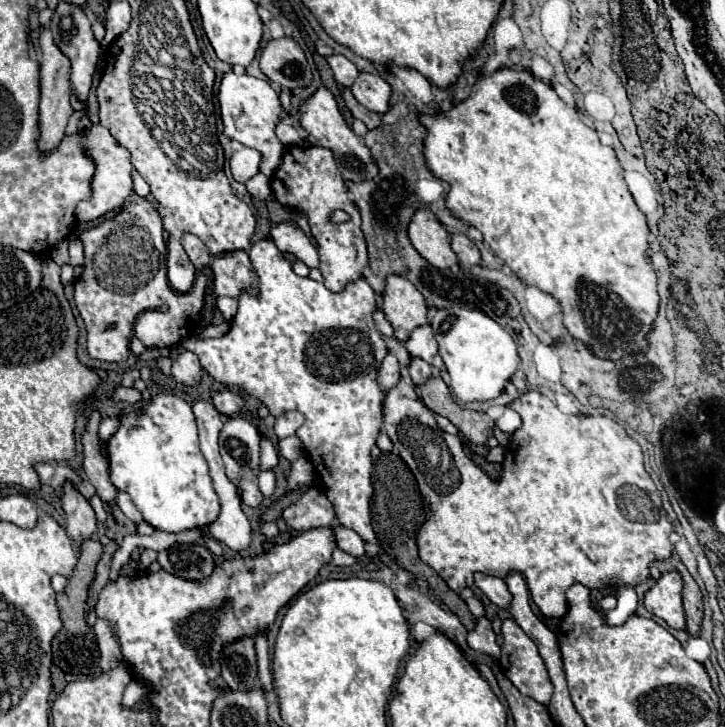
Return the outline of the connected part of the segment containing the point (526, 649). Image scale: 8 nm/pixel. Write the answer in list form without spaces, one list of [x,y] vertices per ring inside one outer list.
[[[504,619],[502,621],[502,639],[500,656],[500,668],[502,673],[514,683],[514,687],[522,693],[532,697],[534,701],[548,705],[550,695],[552,695],[552,681],[548,677],[546,665],[538,653],[536,643],[522,631],[522,627],[518,627],[518,623],[514,623],[514,619]]]

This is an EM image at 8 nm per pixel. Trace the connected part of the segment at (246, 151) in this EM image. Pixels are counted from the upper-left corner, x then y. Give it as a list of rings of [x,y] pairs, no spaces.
[[[242,147],[230,157],[230,173],[238,183],[246,183],[250,177],[258,173],[260,165],[260,153],[250,147]]]

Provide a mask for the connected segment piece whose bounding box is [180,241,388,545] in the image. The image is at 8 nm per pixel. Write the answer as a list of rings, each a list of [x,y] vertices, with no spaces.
[[[256,241],[250,247],[248,257],[260,279],[258,295],[250,295],[244,291],[238,297],[240,307],[226,335],[218,339],[202,339],[190,335],[180,345],[196,353],[204,371],[210,373],[216,381],[230,387],[242,387],[250,395],[258,397],[276,418],[290,410],[300,411],[306,417],[304,425],[298,429],[296,435],[304,443],[304,451],[314,465],[314,473],[326,497],[336,509],[340,525],[346,529],[354,529],[364,541],[378,545],[370,517],[370,449],[374,447],[384,421],[384,393],[376,383],[376,375],[388,351],[380,331],[372,321],[372,311],[376,307],[374,291],[364,281],[364,277],[348,283],[338,293],[328,291],[324,283],[312,281],[310,277],[298,277],[294,275],[292,265],[284,259],[284,255],[276,249],[272,241]]]

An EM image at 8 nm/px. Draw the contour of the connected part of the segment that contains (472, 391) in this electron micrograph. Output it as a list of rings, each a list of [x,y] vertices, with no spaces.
[[[464,307],[438,309],[430,327],[434,329],[440,357],[450,373],[450,389],[460,401],[488,401],[504,391],[506,381],[516,373],[520,363],[516,343],[504,327],[482,311]]]

